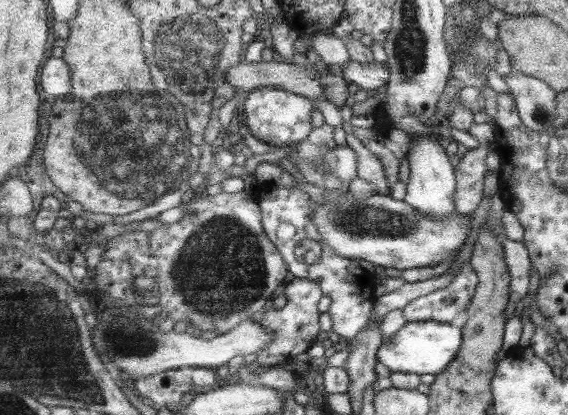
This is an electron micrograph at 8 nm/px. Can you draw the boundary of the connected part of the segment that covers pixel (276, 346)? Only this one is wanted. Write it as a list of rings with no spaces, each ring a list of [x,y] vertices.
[[[294,277],[284,289],[286,305],[280,310],[271,309],[266,311],[264,319],[259,322],[261,328],[269,330],[275,336],[275,339],[267,349],[259,352],[258,366],[261,366],[261,368],[288,366],[295,356],[308,353],[316,343],[319,332],[322,332],[322,327],[320,326],[322,313],[319,310],[319,301],[323,298],[323,295],[324,292],[321,286],[316,282]]]

